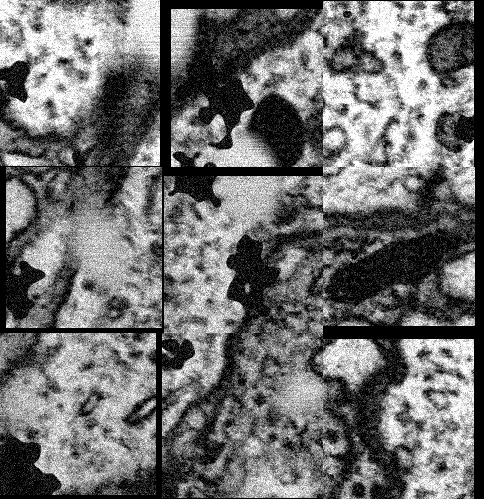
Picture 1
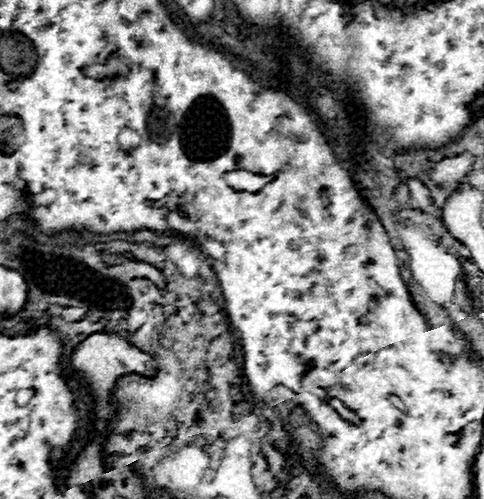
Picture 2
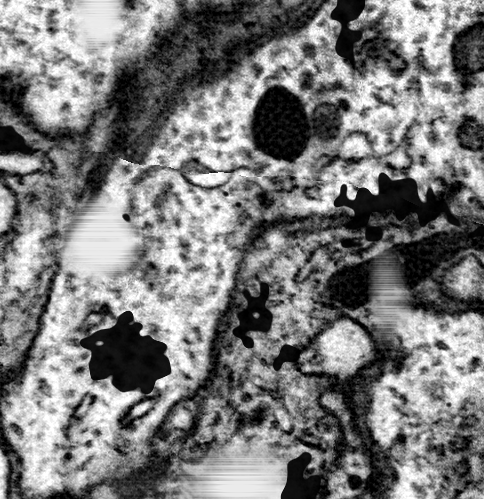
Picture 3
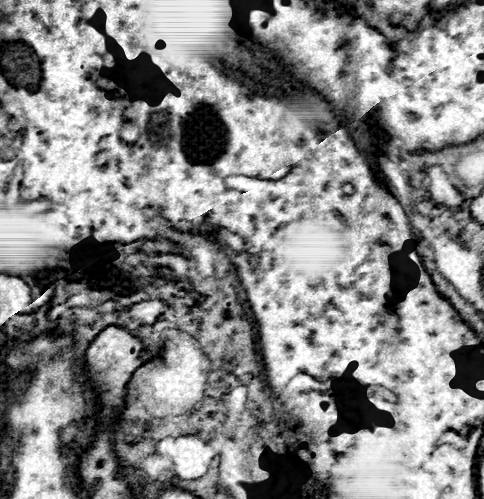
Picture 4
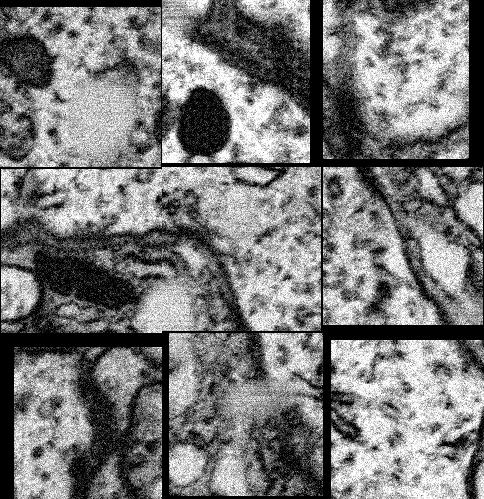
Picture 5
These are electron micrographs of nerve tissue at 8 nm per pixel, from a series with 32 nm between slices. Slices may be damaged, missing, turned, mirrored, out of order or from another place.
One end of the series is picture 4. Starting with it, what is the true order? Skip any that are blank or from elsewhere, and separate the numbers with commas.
4, 5, 2, 1, 3

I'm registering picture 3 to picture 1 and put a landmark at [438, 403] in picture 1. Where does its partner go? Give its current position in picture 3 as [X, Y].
[435, 395]

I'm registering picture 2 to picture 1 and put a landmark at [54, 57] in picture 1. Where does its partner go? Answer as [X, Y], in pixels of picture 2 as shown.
[416, 62]

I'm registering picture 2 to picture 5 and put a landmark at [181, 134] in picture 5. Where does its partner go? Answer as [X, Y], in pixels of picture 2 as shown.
[183, 142]

